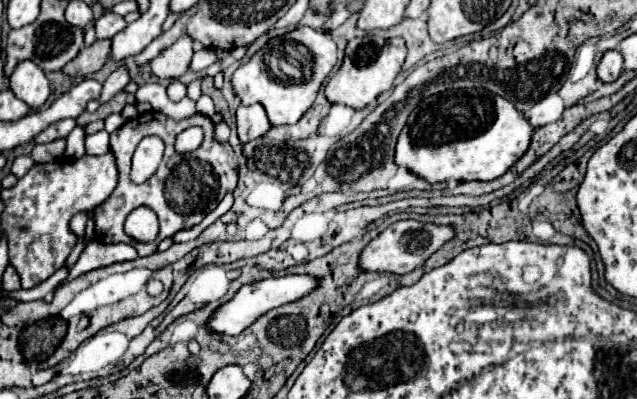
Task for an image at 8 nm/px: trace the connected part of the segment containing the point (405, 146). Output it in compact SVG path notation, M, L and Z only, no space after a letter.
M446 90L424 98L408 116L396 144L394 162L418 178L438 184L446 180L494 180L502 176L530 146L532 126L514 104L488 90Z

